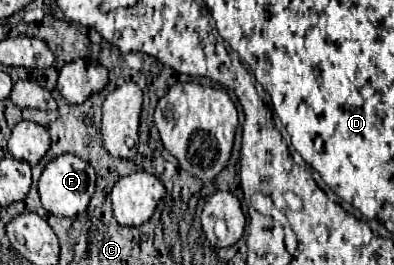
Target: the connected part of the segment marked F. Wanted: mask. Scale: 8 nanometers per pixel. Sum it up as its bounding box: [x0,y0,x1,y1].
[39,154,95,216]

